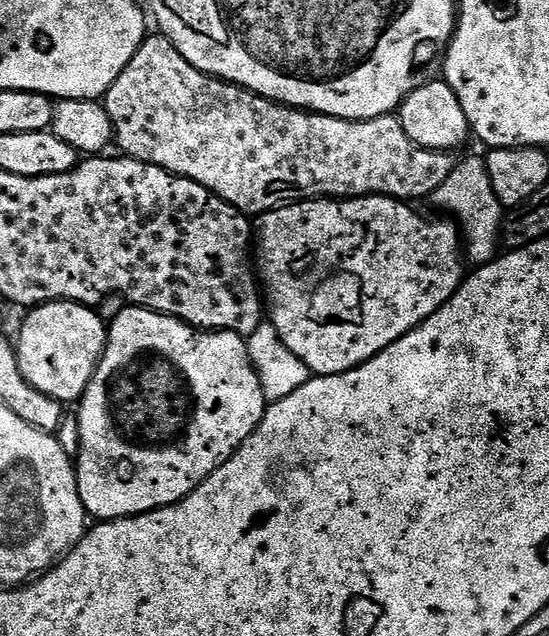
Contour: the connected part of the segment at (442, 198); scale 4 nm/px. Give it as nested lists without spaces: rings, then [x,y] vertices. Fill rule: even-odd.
[[[479,155],[472,156],[469,160],[461,159],[450,178],[446,178],[442,186],[438,186],[430,200],[444,211],[441,213],[454,218],[462,233],[467,259],[469,256],[476,266],[483,266],[497,259],[496,247],[501,247],[502,244],[502,209],[494,194],[494,186],[490,186],[490,174]]]

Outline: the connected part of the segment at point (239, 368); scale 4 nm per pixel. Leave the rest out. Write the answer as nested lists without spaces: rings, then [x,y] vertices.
[[[127,306],[114,320],[108,324],[108,337],[104,353],[100,356],[98,366],[90,378],[90,384],[78,401],[78,434],[80,449],[74,457],[78,494],[82,498],[82,506],[89,517],[97,521],[121,520],[127,516],[141,516],[159,508],[165,508],[186,498],[214,470],[218,470],[237,450],[250,438],[250,434],[262,422],[266,401],[262,394],[262,386],[258,382],[258,374],[250,362],[248,341],[236,332],[217,332],[215,330],[197,330],[183,320],[175,320],[173,316],[163,316],[161,312],[152,312],[149,308]]]

